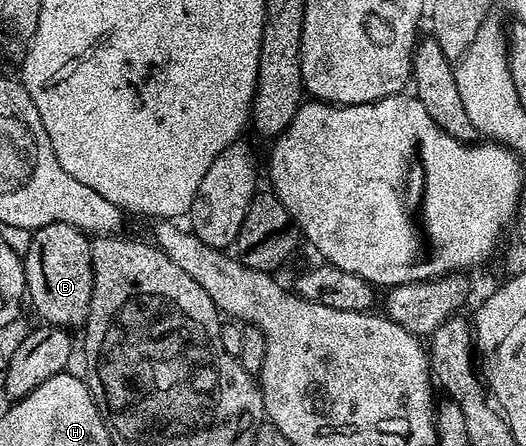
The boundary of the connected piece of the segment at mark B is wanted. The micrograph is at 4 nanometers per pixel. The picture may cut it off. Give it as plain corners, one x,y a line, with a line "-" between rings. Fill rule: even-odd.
51,223
37,229
31,238
31,244
23,255
25,288
29,305
48,323
58,328
83,327
89,314
90,298
93,297
92,245
89,237
70,226
69,223

